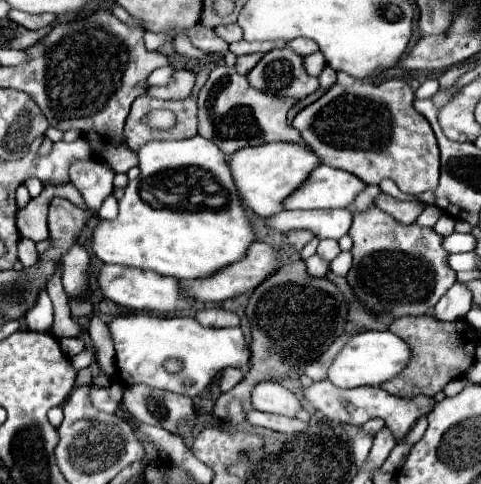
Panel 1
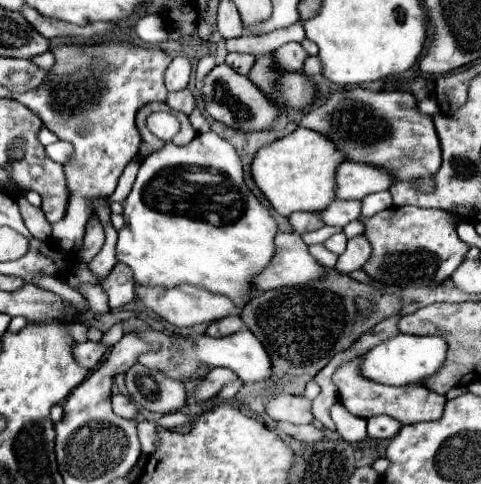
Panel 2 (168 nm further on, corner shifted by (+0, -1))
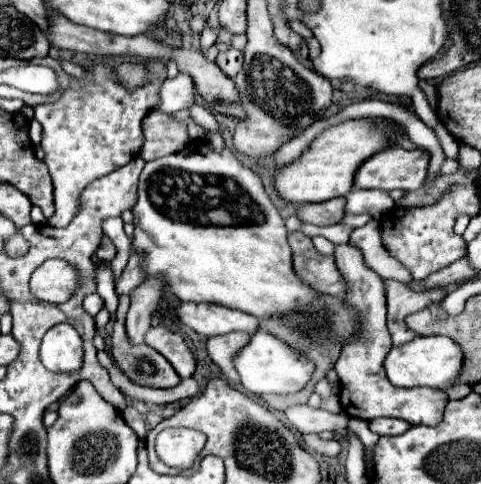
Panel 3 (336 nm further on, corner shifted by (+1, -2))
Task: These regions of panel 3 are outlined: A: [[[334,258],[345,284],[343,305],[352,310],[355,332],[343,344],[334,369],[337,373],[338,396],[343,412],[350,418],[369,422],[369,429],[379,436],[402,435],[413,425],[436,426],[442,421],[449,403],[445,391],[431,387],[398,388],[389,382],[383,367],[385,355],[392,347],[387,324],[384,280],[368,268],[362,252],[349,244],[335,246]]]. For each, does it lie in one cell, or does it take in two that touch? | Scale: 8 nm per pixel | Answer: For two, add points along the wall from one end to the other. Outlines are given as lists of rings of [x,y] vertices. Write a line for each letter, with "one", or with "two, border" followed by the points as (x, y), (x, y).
A: two, border (369, 422), (373, 418), (380, 416), (392, 416), (402, 418), (410, 425)

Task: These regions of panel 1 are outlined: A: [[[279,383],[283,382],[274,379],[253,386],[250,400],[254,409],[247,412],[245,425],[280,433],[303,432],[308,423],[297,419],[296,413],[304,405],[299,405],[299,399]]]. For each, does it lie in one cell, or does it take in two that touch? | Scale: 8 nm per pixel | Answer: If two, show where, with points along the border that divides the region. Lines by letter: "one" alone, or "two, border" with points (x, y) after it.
A: two, border (254, 409), (285, 414), (295, 418)

